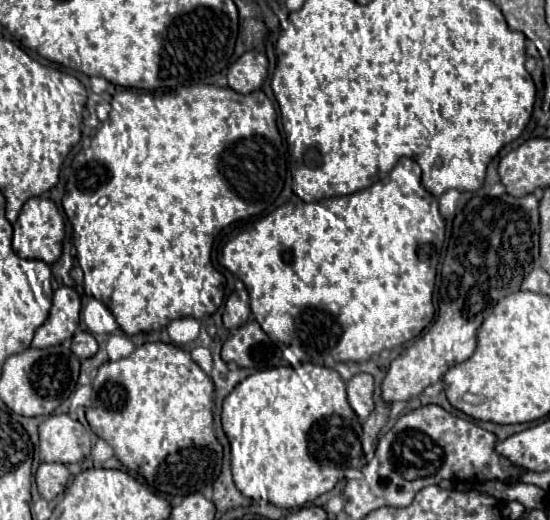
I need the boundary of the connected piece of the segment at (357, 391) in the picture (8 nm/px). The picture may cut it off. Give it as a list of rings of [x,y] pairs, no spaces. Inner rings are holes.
[[[355,374],[347,382],[347,400],[359,418],[367,418],[373,410],[373,378],[371,374]]]

